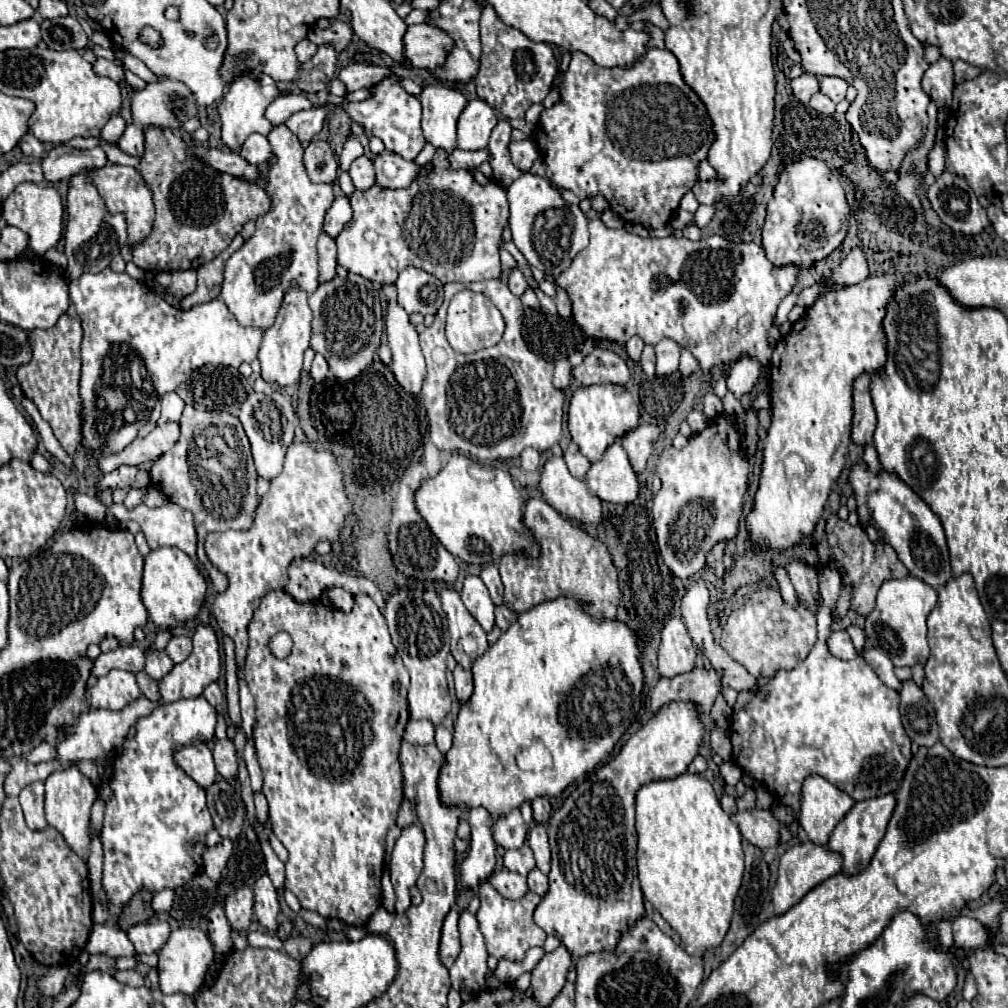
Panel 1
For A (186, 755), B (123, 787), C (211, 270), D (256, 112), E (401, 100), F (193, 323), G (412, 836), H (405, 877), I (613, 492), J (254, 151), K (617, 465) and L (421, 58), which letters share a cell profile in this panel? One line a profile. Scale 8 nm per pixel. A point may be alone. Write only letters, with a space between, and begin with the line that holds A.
A
B
C
D
E
F
G H
I K
J
L

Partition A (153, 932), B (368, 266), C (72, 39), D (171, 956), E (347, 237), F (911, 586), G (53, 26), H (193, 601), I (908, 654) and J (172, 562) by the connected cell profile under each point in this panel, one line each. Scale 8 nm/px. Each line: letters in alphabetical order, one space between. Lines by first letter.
A
B E
C G
D
F I
H J

